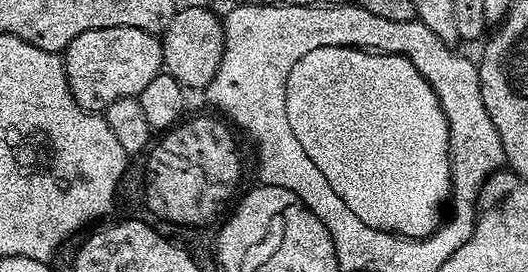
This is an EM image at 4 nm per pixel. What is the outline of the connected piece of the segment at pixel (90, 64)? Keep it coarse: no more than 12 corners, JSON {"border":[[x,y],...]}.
{"border":[[89,29],[61,53],[77,105],[106,112],[163,71],[158,34]]}

